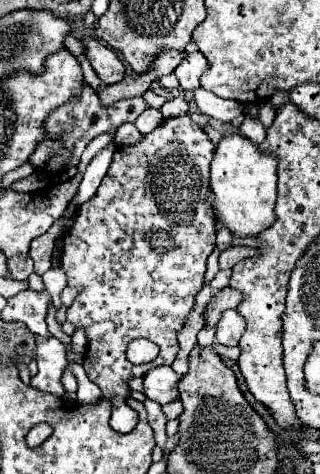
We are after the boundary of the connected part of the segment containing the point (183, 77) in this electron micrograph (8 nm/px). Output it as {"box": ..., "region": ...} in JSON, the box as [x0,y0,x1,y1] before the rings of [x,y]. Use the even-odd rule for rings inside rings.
{"box":[173,50,209,92],"region":[[[195,50],[195,52],[189,52],[185,54],[185,58],[181,60],[181,64],[173,70],[173,74],[177,76],[177,80],[181,82],[181,88],[187,90],[187,92],[193,92],[199,88],[199,78],[201,74],[209,68],[205,56]]]}

